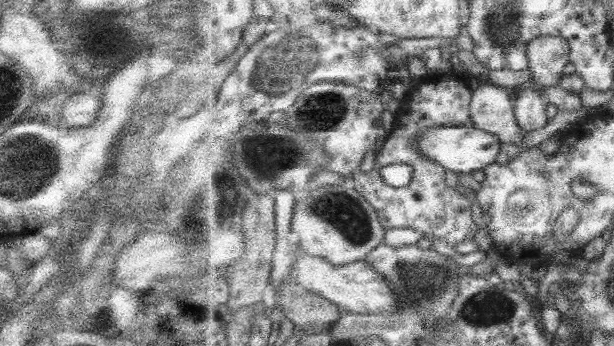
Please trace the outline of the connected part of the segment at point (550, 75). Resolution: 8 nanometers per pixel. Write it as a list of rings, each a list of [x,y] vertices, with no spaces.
[[[561,36],[536,38],[530,44],[529,57],[533,71],[532,85],[541,91],[560,85],[566,67],[572,62],[570,42]]]

